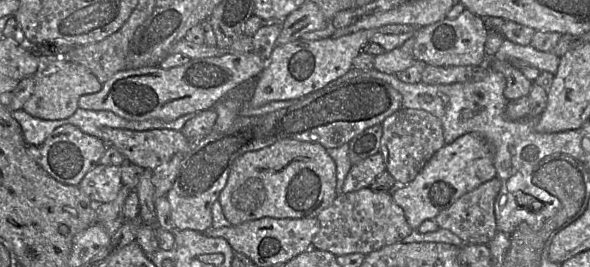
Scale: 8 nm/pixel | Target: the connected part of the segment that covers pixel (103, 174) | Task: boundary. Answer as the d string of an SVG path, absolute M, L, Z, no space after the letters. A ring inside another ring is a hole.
M96 164L77 186L95 205L112 201L123 186L120 171L120 166Z

